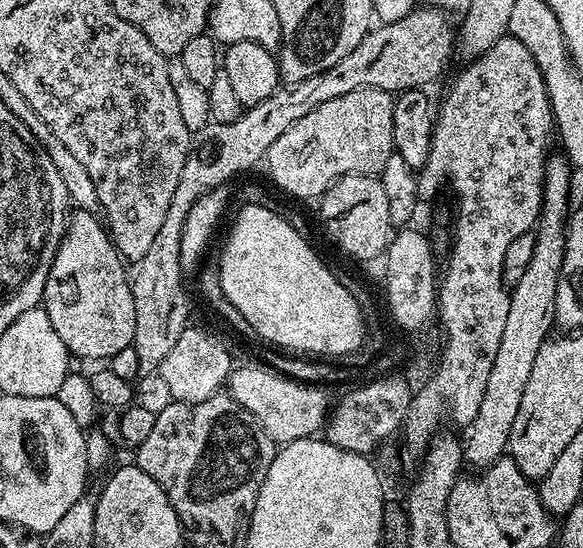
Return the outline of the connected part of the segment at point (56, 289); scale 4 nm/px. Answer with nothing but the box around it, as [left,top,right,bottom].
[41,209,137,362]

